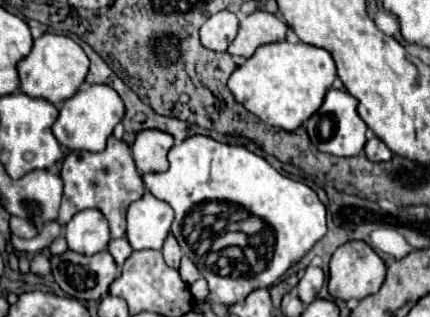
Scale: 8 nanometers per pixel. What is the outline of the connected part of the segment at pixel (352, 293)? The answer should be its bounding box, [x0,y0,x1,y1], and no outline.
[329,240,385,300]

